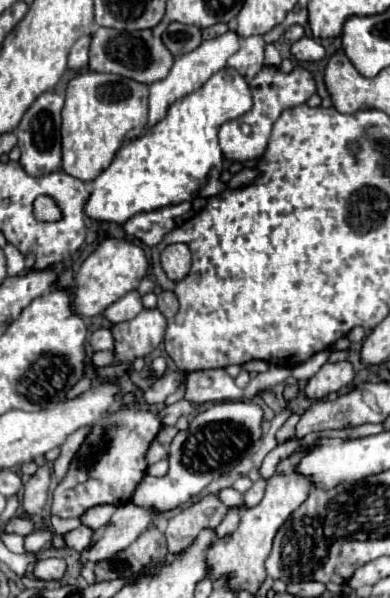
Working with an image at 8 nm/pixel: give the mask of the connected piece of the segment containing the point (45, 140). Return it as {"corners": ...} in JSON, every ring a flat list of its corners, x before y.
{"corners":[[54,91,42,93,30,109,24,113,20,125,16,127,18,147,22,151,20,165,28,175,50,175,54,171,60,171,62,165,62,153,60,153,60,109,62,109,64,97,60,97]]}

